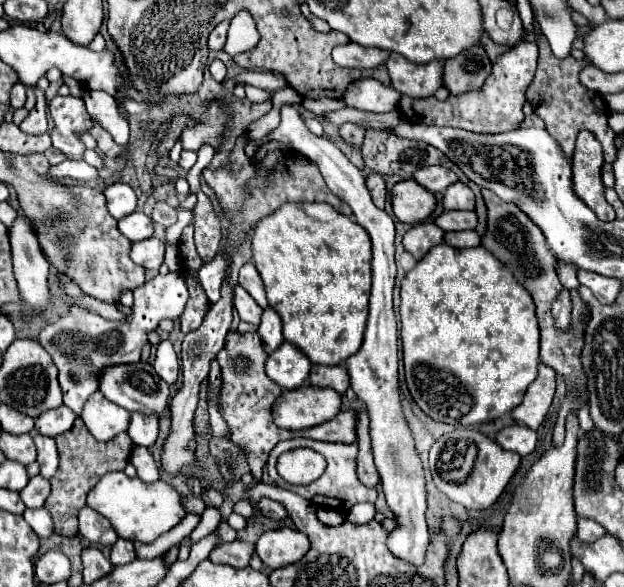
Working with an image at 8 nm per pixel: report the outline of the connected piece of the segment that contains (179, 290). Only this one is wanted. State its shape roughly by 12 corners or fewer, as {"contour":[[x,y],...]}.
{"contour":[[179,272],[133,290],[127,322],[71,306],[39,342],[81,416],[101,370],[137,364],[147,332],[187,302]]}

